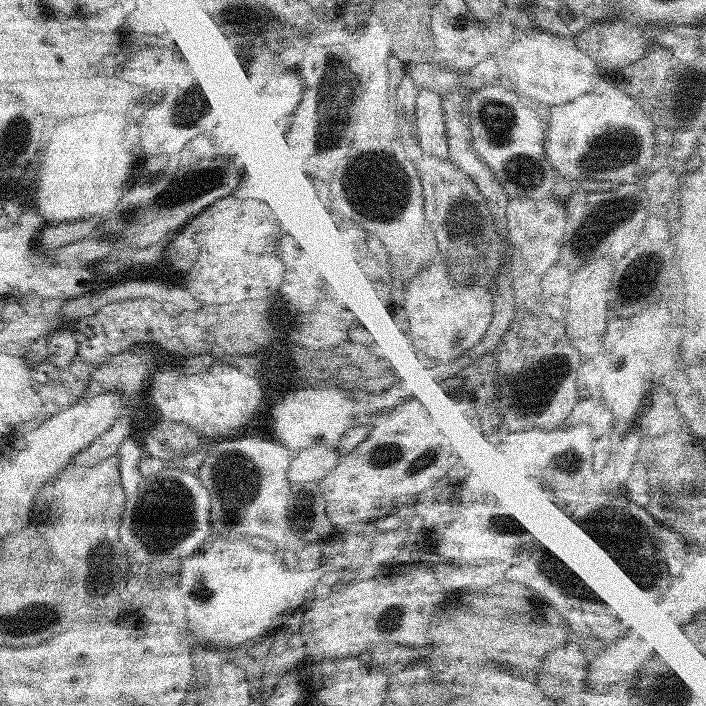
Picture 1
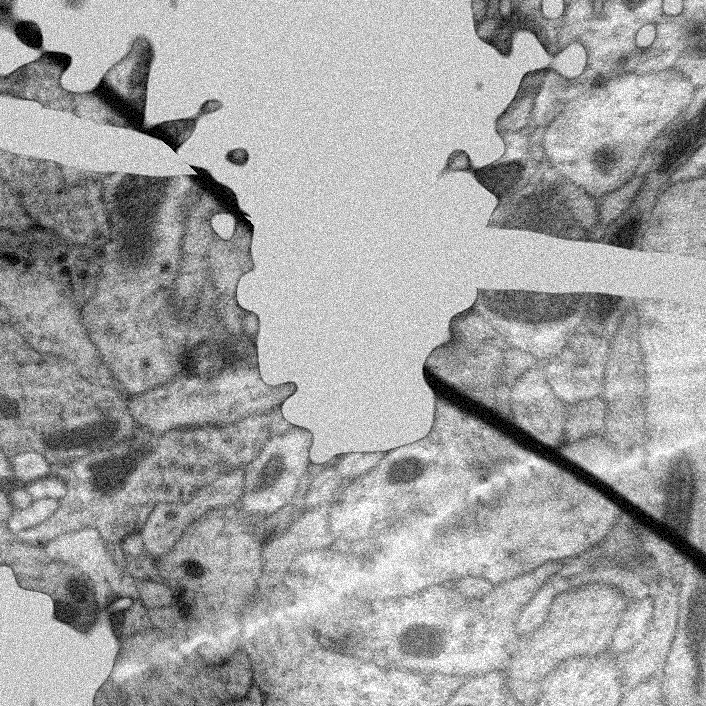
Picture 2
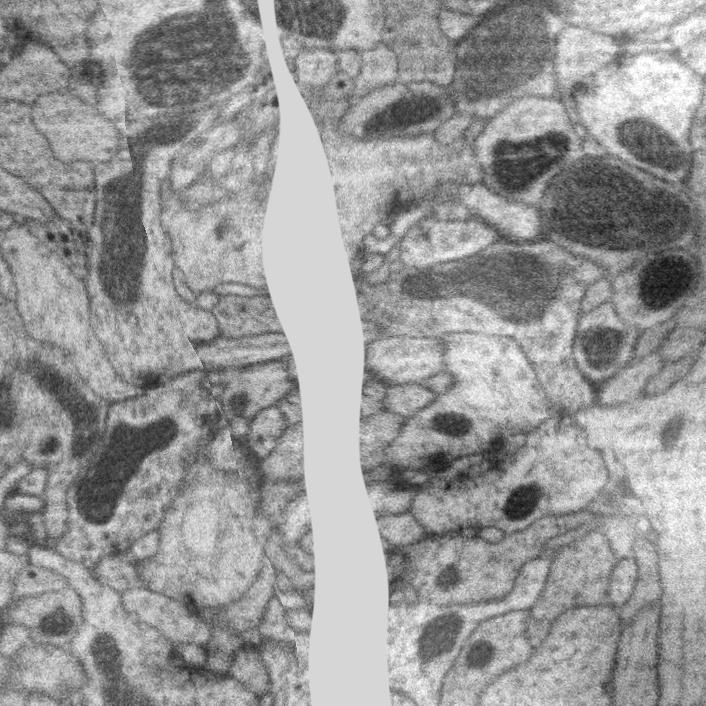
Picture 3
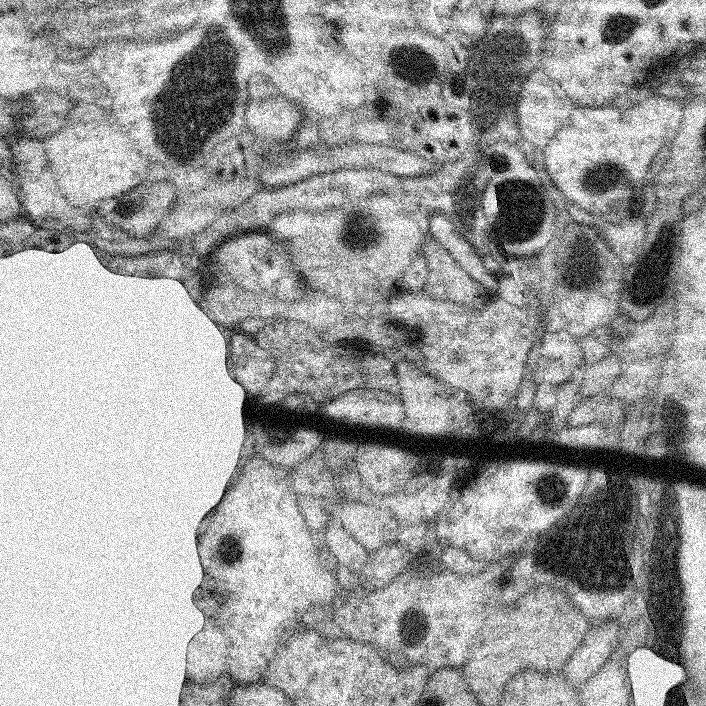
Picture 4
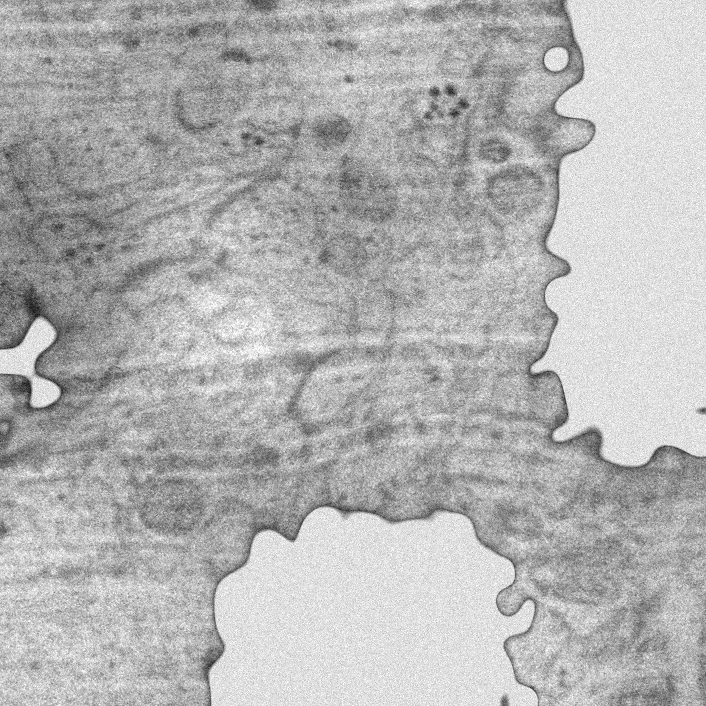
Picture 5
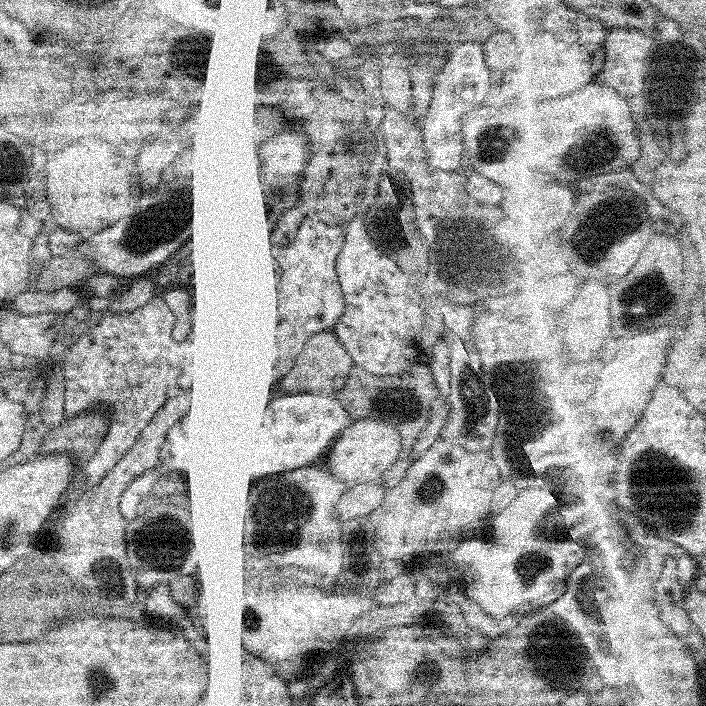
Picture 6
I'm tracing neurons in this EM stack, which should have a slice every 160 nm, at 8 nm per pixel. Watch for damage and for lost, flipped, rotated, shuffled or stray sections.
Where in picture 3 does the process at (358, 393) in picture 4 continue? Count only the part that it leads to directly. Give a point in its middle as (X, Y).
(398, 361)

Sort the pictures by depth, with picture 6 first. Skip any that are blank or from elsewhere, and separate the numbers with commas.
6, 1, 5, 4, 2, 3

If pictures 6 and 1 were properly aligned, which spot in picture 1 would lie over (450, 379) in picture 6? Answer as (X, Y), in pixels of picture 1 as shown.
(429, 352)

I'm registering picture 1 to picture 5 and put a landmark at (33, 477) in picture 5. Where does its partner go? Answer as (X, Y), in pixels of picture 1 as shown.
(44, 475)

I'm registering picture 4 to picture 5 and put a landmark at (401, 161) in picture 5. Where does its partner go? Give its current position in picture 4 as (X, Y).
(404, 191)

